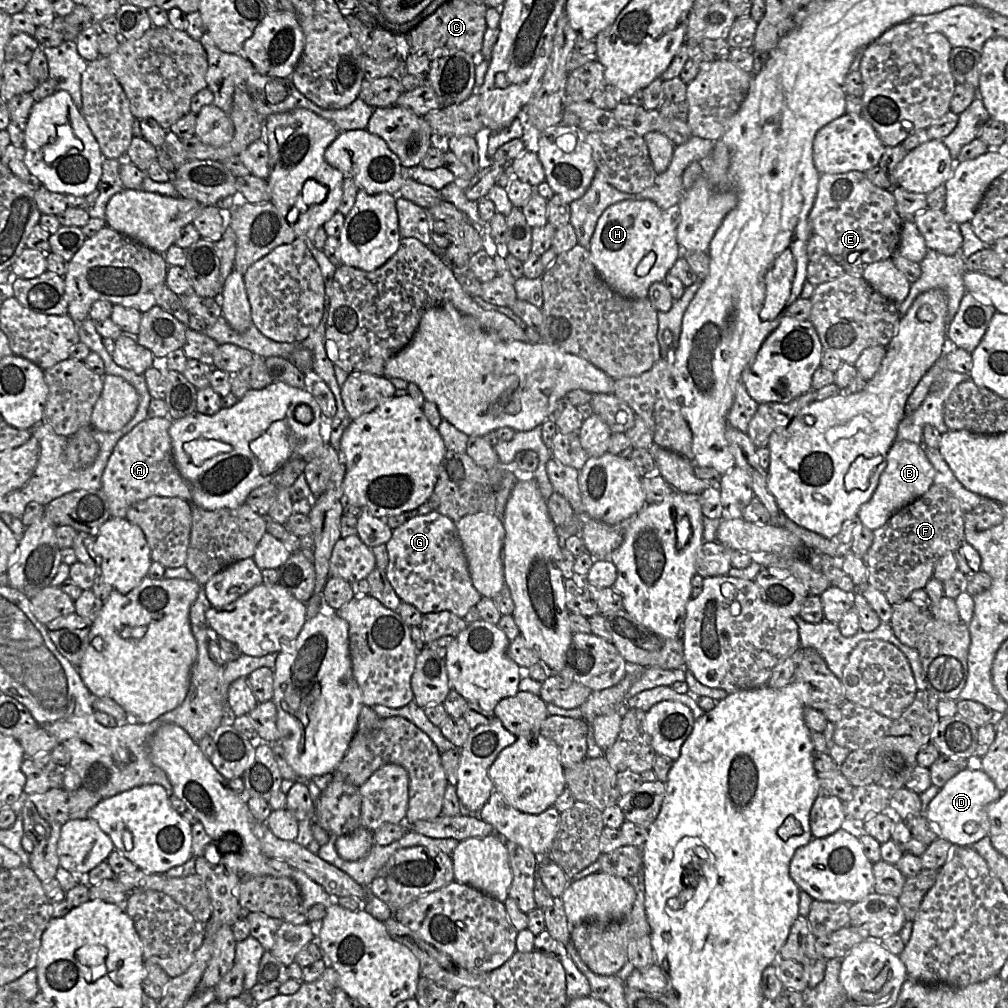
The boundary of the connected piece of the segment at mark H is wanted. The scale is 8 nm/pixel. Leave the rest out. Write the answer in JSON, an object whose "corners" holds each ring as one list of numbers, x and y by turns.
{"corners":[[623,200,602,213,590,241,591,261,603,280,617,293,632,299,648,297,648,290,654,282,664,282,666,275,682,256,677,241,677,228,674,226,673,212,661,209,651,200]]}

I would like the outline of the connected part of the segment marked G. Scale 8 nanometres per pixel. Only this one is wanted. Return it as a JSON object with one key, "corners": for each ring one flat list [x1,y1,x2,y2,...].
{"corners":[[436,511,410,518,392,531,386,547,389,556,389,564,385,570,388,581,402,602,413,605,423,615,449,611,464,619,468,610,482,598,472,584,462,543,455,523,450,518]]}

